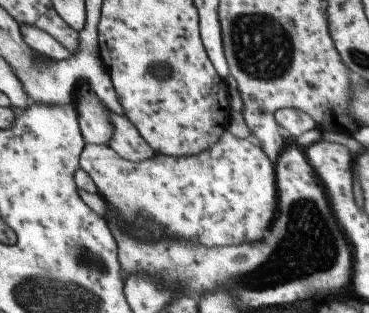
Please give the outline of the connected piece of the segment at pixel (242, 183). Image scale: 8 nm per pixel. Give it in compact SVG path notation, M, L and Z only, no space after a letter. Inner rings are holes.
M228 130L221 135L221 138L216 141L214 145L201 154L172 157L157 153L152 159L140 163L122 158L122 156L117 154L109 145L86 145L81 155L81 168L94 180L94 183L98 186L99 193L105 197L105 200L115 207L117 216L121 219L121 222L126 225L123 230L131 238L137 239L142 243L162 241L163 239L170 238L199 243L209 248L252 244L266 238L268 228L270 228L274 218L277 217L277 205L279 200L276 164L269 158L269 155L266 154L259 144L237 138L236 135Z

